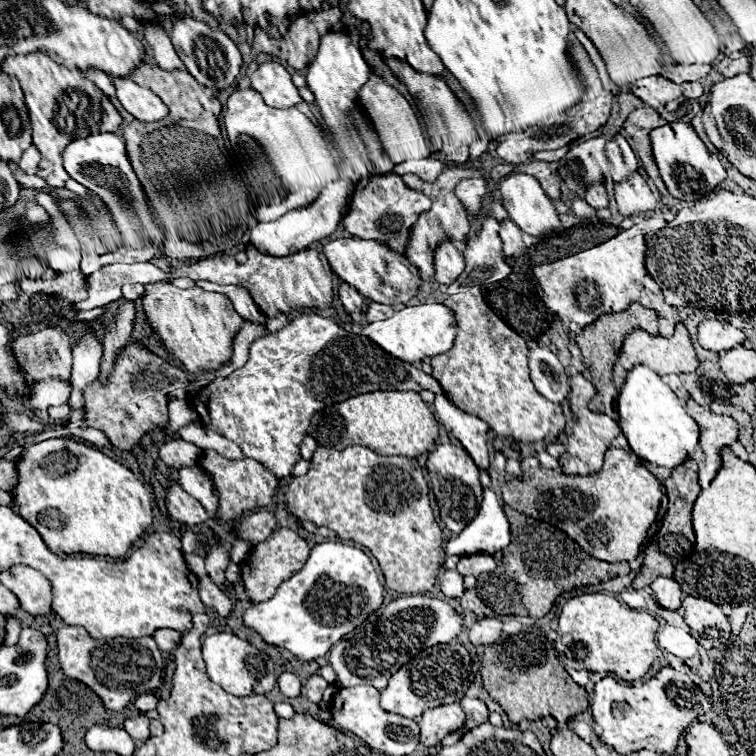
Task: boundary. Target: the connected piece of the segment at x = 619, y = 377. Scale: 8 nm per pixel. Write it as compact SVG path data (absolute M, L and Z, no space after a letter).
M677 326L675 334L671 338L663 338L663 336L651 336L647 334L645 330L637 328L633 330L625 342L623 342L623 348L619 352L619 360L615 364L615 370L613 370L613 382L617 388L623 386L625 382L625 376L627 372L637 366L637 364L645 364L649 366L651 370L655 370L659 376L665 376L665 374L681 374L681 372L695 372L697 366L699 366L699 360L697 360L697 354L695 354L695 348L689 340L689 332L685 326Z

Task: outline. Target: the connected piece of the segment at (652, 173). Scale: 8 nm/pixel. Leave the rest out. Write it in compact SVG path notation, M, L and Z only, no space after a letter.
M641 106L627 116L627 120L623 124L623 136L631 144L635 156L643 162L643 168L649 174L649 178L655 182L657 190L667 196L667 188L659 176L657 164L655 164L655 158L651 152L651 140L649 140L649 132L663 124L667 124L667 122L659 116L657 110L653 110L651 106Z

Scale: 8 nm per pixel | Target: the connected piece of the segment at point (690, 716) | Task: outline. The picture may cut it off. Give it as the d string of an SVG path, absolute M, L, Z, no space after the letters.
M671 666L661 668L641 686L621 684L613 676L605 676L595 684L591 700L599 740L613 746L617 754L631 754L643 748L659 754L673 754L687 726L701 714L707 714L709 708L711 702L699 686L685 672L677 672Z

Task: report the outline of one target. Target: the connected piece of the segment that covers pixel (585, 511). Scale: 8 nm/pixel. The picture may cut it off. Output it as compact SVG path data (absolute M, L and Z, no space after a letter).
M609 448L605 454L605 466L601 468L601 472L587 474L587 476L567 476L559 470L547 470L539 464L535 456L523 458L521 470L523 470L521 476L513 476L501 488L505 504L515 506L525 516L549 522L551 526L557 526L559 530L567 532L587 554L591 554L597 560L631 562L637 558L639 548L647 536L647 530L655 522L655 516L659 512L663 490L659 480L639 462L635 454L619 450L619 448Z

